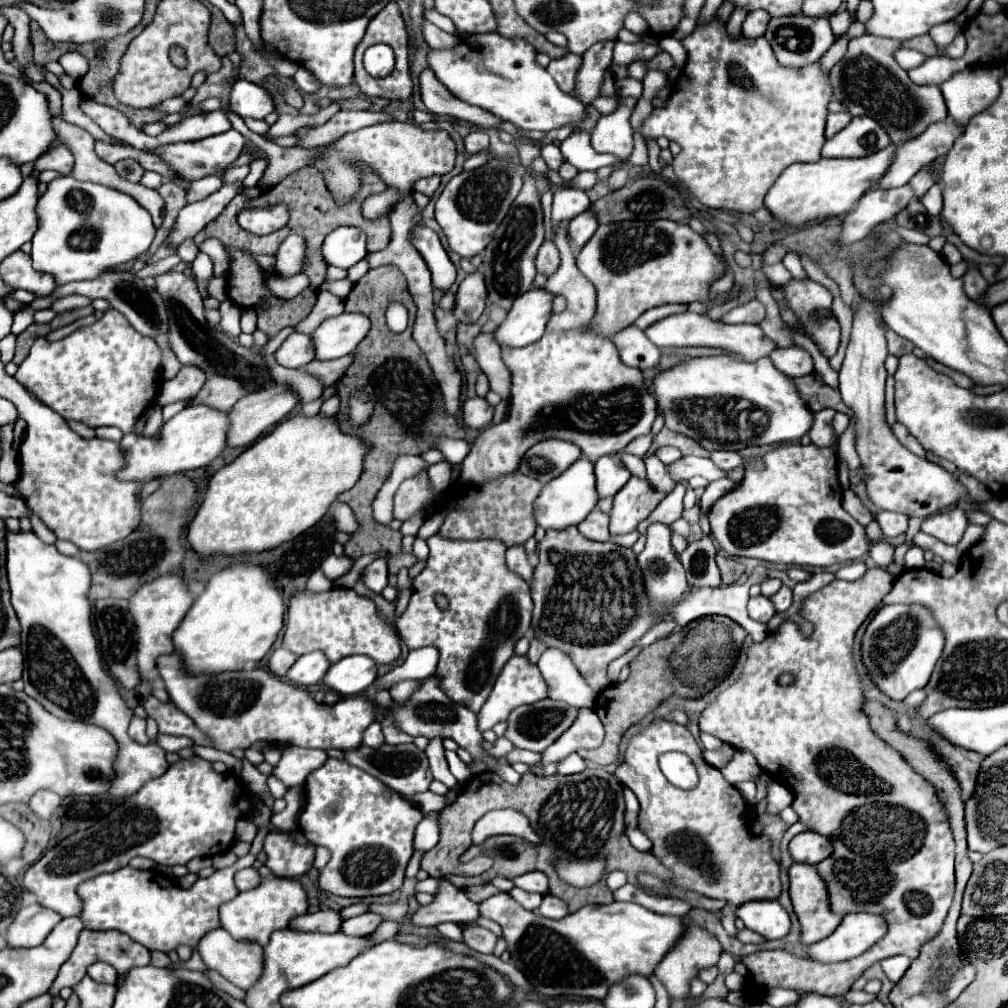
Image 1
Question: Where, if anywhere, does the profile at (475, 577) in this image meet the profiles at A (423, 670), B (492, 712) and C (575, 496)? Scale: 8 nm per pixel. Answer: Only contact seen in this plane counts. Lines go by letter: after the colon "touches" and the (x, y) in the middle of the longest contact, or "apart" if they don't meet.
A: touches (438, 655)
B: touches (495, 682)
C: apart

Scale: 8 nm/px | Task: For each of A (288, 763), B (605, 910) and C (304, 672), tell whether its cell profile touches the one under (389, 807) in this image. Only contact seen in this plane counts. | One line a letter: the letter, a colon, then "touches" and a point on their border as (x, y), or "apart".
A: touches (314, 769)
B: apart
C: apart

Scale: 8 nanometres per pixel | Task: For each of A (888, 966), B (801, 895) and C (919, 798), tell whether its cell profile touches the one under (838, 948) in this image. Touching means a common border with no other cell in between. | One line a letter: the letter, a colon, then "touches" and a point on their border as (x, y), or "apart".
A: apart
B: touches (828, 935)
C: touches (878, 939)

